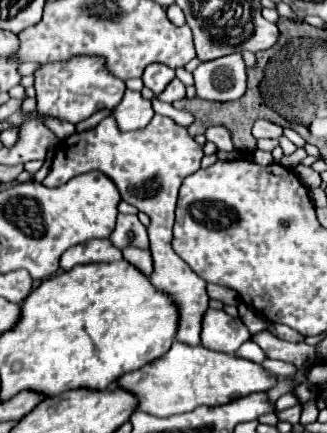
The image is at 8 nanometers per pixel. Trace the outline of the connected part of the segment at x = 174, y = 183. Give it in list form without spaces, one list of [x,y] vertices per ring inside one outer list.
[[[155,114],[150,124],[140,130],[122,132],[114,116],[106,116],[96,128],[86,132],[76,132],[64,138],[52,160],[50,174],[44,178],[46,186],[62,186],[76,174],[84,174],[90,170],[100,170],[112,178],[118,186],[124,202],[136,206],[140,212],[150,216],[150,252],[154,258],[154,272],[150,282],[156,290],[168,294],[172,302],[178,306],[178,330],[176,340],[186,342],[190,346],[200,344],[200,322],[202,314],[208,308],[206,282],[196,276],[186,262],[172,250],[172,224],[174,224],[174,208],[178,190],[184,178],[200,168],[204,152],[202,146],[194,142],[186,128],[174,124],[167,117]]]

